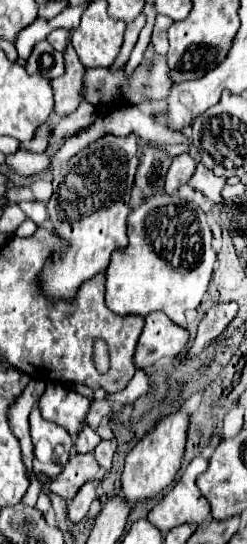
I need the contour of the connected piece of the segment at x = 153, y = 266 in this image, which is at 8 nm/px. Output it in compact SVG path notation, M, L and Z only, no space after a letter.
M155 196L143 202L135 210L135 216L133 212L129 214L127 218L129 244L113 252L111 264L107 268L105 300L113 312L121 316L125 314L147 316L153 310L163 310L173 322L185 324L185 312L201 304L201 298L207 292L207 286L213 274L213 262L215 262L215 252L211 248L211 228L207 226L205 212L195 202L187 202L187 200L179 200L179 202L183 204L163 204L163 196Z

